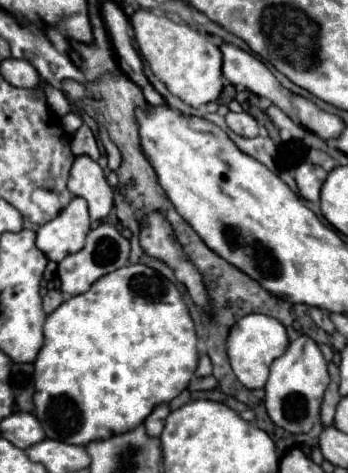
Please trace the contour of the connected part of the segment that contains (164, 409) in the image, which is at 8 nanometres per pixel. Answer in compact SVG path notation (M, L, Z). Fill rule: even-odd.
M158 405L158 407L154 409L154 413L150 413L150 417L146 417L144 425L146 425L148 435L158 437L158 435L162 433L162 429L164 429L164 421L166 421L168 413L170 413L170 407L168 407L168 405Z

